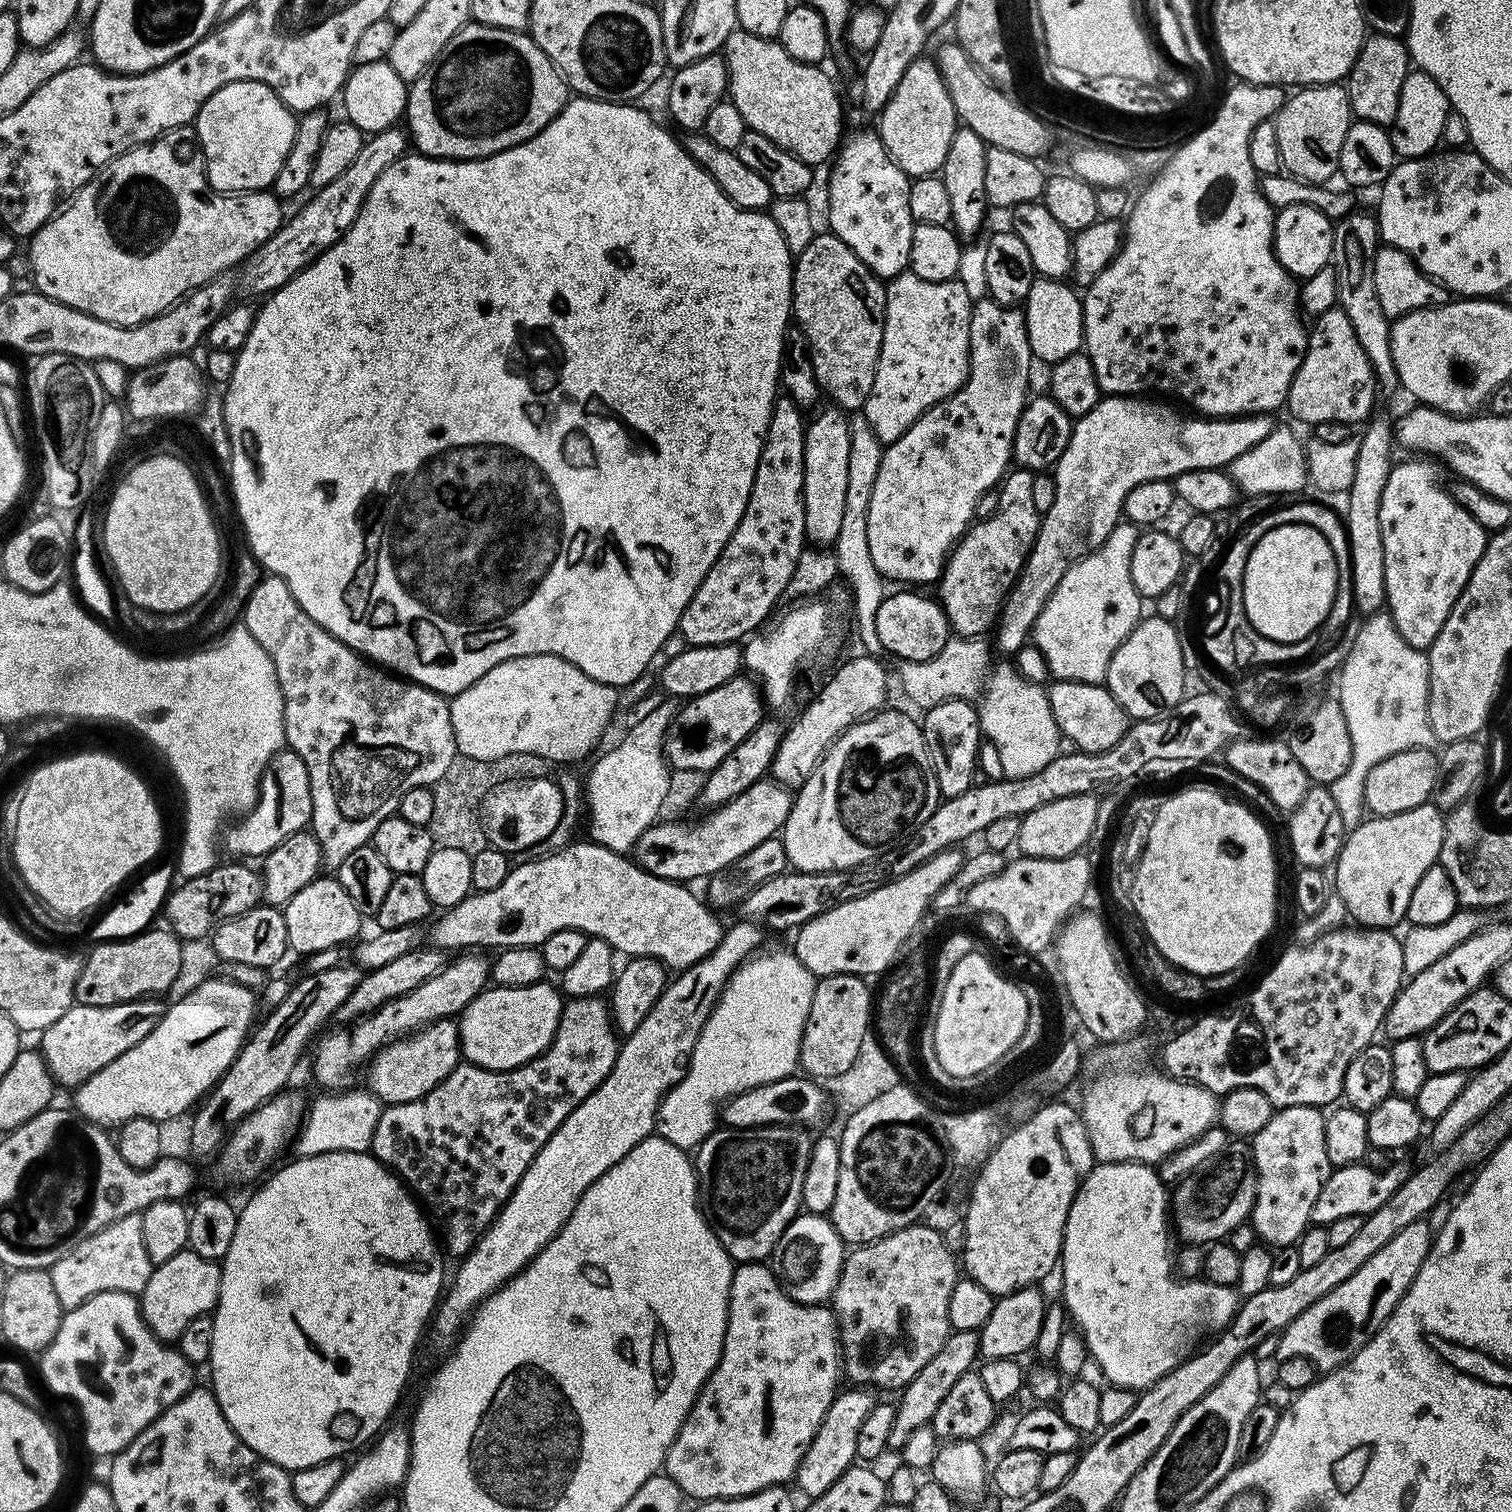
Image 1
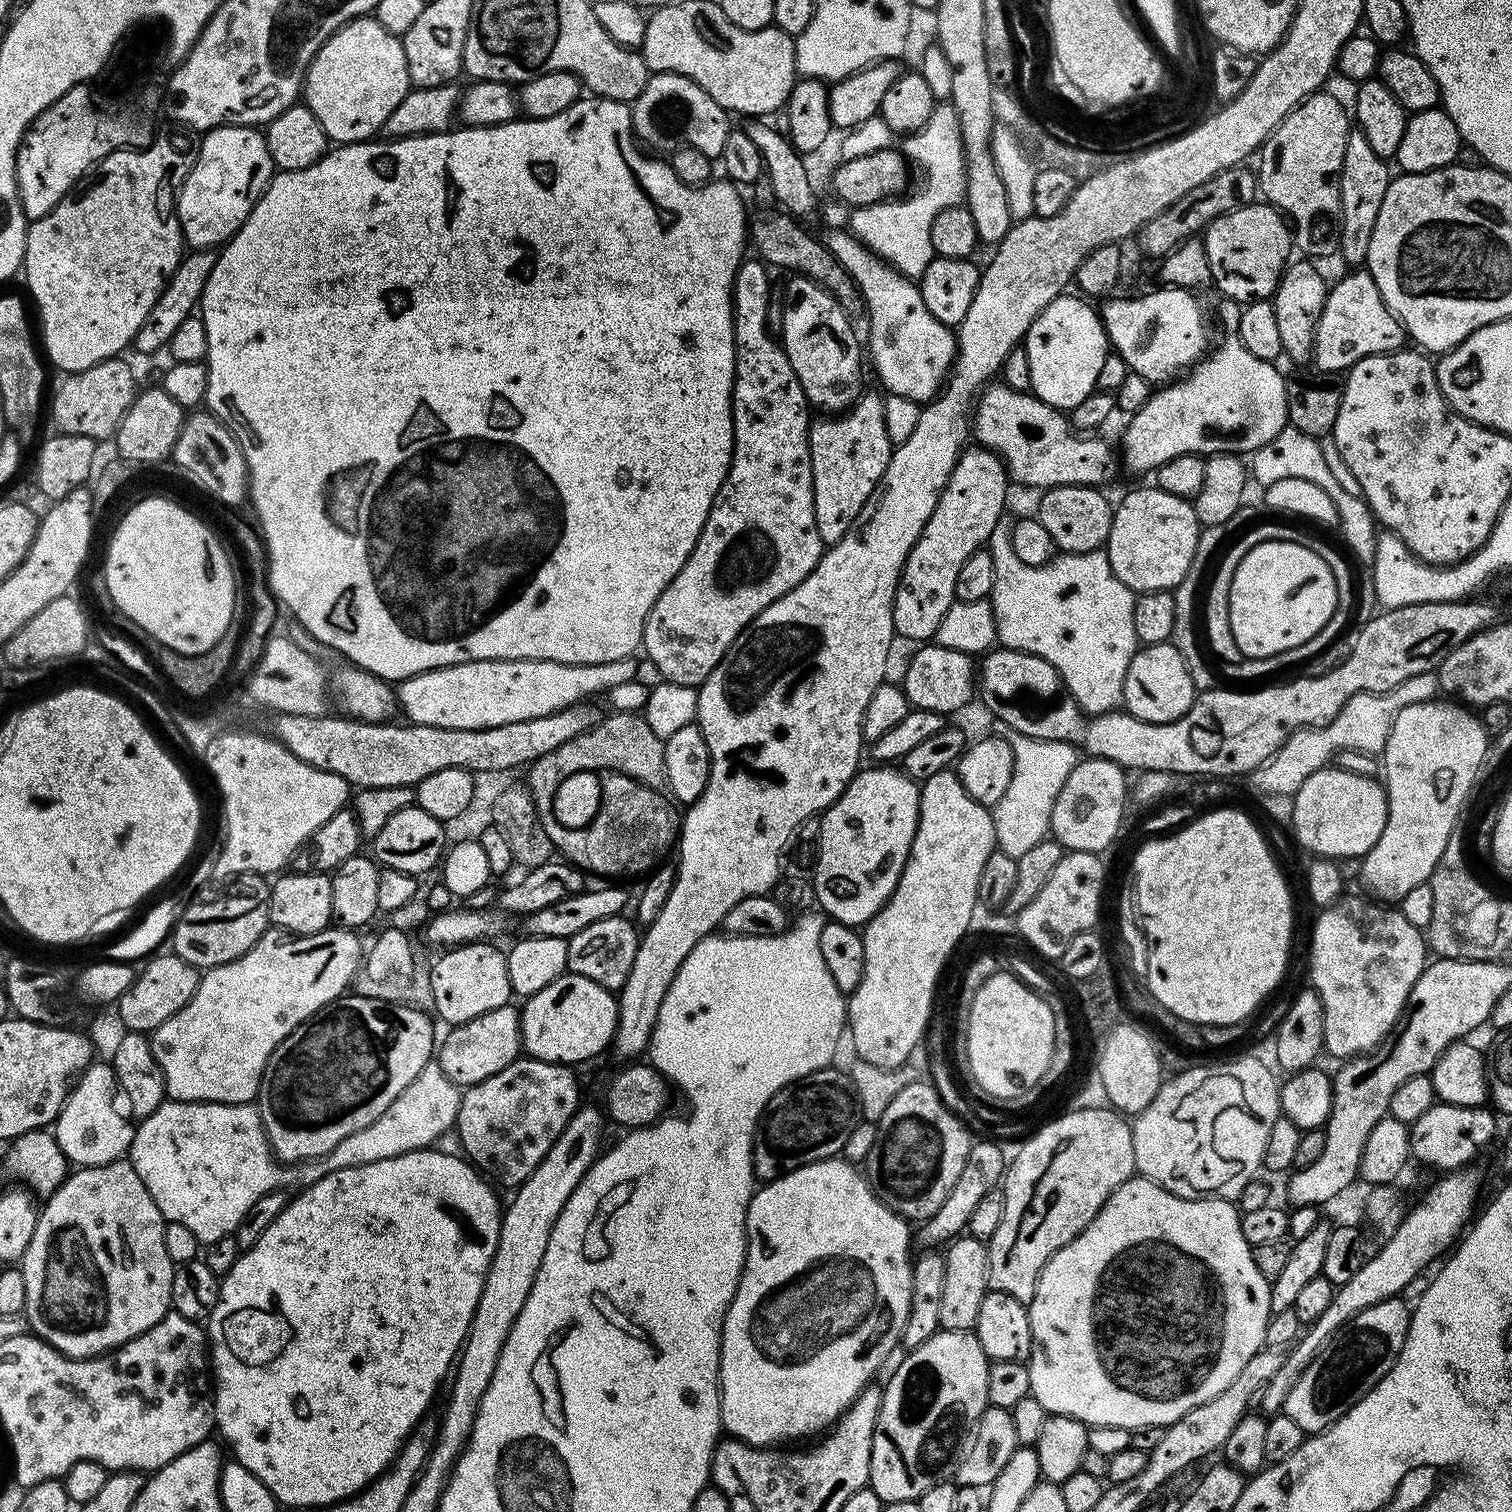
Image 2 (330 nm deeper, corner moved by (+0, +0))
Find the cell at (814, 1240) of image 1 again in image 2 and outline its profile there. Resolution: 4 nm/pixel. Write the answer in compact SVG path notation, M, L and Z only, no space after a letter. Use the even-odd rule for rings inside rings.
M833 1158L831 1160L823 1160L822 1162L814 1162L802 1166L798 1170L788 1172L784 1176L780 1176L777 1180L767 1181L763 1186L757 1187L752 1193L752 1201L748 1207L746 1214L746 1230L748 1231L748 1253L744 1259L744 1269L740 1275L738 1282L738 1290L734 1294L734 1298L730 1302L730 1306L726 1310L726 1318L722 1326L722 1338L720 1339L720 1422L723 1431L729 1437L741 1440L747 1444L753 1444L755 1448L767 1448L769 1446L779 1445L779 1440L800 1440L803 1436L812 1436L815 1432L823 1433L825 1430L831 1429L836 1421L855 1400L860 1396L862 1389L868 1387L877 1379L876 1371L883 1366L888 1360L888 1355L895 1350L904 1338L904 1327L908 1321L910 1314L910 1306L912 1305L912 1266L914 1263L914 1253L912 1254L912 1240L914 1244L914 1236L908 1233L910 1228L909 1221L904 1217L893 1212L891 1208L887 1208L883 1202L877 1198L872 1187L869 1186L867 1179L859 1167L855 1163L849 1163L843 1158Z

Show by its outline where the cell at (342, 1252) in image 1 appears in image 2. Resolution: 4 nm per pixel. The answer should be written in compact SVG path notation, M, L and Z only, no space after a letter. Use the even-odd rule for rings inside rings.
M421 1150L419 1152L407 1152L394 1158L386 1158L382 1162L370 1162L366 1166L350 1166L342 1170L334 1170L318 1182L307 1185L296 1197L292 1196L281 1213L266 1227L264 1233L249 1249L241 1251L239 1258L234 1262L234 1266L220 1280L220 1293L216 1299L216 1304L212 1308L212 1315L206 1321L206 1335L210 1345L210 1368L214 1373L214 1403L216 1405L216 1415L214 1417L215 1427L218 1432L224 1435L226 1443L232 1447L235 1463L246 1466L258 1477L274 1494L277 1505L288 1508L320 1508L327 1509L329 1504L339 1504L340 1501L348 1499L349 1496L357 1496L363 1492L373 1480L384 1473L392 1465L393 1460L400 1452L400 1448L408 1440L413 1432L417 1431L420 1419L428 1412L428 1407L432 1404L432 1399L436 1396L436 1391L440 1388L440 1383L453 1371L454 1365L461 1353L461 1349L471 1330L471 1322L475 1316L475 1308L478 1306L479 1296L482 1294L483 1283L486 1282L487 1272L490 1270L491 1260L495 1256L495 1250L499 1242L500 1222L502 1215L502 1203L496 1197L496 1192L487 1184L480 1180L481 1173L467 1159L459 1160L456 1156L451 1156L448 1152L432 1152L436 1150Z

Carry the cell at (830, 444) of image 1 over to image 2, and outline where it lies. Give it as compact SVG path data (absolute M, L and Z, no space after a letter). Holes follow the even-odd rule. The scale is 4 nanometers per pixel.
M796 274L791 278L792 281L784 284L784 317L778 329L784 353L786 358L790 358L790 366L794 366L794 374L798 374L798 382L802 382L802 390L813 409L843 409L862 395L861 341L860 344L856 341L856 332L848 321L851 320L849 313L836 301L832 292L808 276Z

